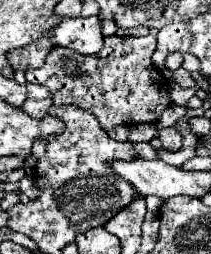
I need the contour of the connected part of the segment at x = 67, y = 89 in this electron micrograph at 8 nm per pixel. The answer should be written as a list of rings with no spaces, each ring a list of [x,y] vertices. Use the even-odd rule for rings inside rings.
[[[125,37],[121,45],[109,57],[81,57],[71,49],[55,47],[45,65],[37,69],[27,69],[27,81],[49,87],[55,105],[77,105],[91,111],[105,131],[117,125],[141,125],[155,123],[161,113],[171,105],[169,83],[161,71],[153,69],[151,55],[155,51],[155,37]],[[63,53],[63,59],[59,59]]]

